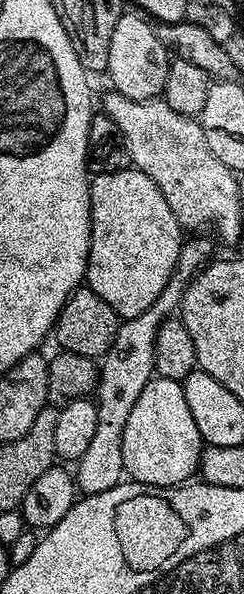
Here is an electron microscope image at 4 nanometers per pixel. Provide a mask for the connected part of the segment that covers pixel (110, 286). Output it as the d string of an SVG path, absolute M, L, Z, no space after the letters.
M128 167L112 173L97 173L90 178L91 183L91 246L87 260L86 288L92 289L121 319L141 315L148 307L153 307L153 299L165 291L169 279L179 263L181 247L185 240L185 230L173 215L165 195L153 183L149 175L141 170Z

